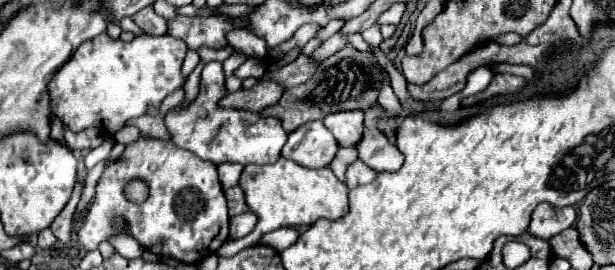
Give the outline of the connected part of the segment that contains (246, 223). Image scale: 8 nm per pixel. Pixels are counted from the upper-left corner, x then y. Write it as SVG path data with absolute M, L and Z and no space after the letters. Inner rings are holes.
M251 211L230 218L229 237L235 239L245 237L254 229L257 221L258 217Z

